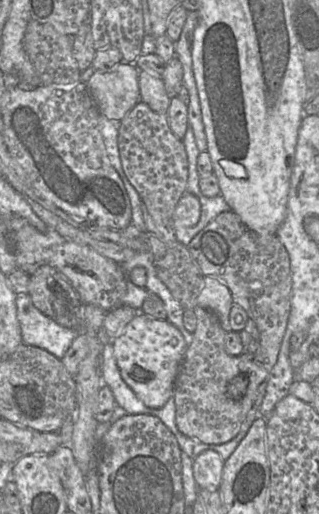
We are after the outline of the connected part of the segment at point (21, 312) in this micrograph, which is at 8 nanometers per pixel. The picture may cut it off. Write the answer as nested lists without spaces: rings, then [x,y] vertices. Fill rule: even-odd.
[[[16,294],[17,318],[24,344],[42,348],[62,359],[83,330],[60,326],[33,304],[28,294]]]

